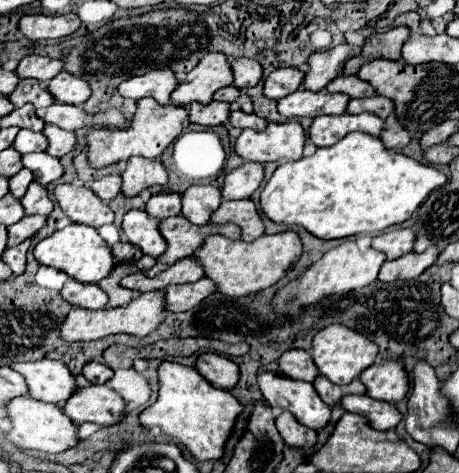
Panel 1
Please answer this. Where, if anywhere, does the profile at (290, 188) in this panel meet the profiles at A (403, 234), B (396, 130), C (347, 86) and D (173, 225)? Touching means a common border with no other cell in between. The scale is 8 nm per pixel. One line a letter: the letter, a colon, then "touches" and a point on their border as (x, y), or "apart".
A: touches (381, 231)
B: touches (388, 147)
C: apart
D: apart

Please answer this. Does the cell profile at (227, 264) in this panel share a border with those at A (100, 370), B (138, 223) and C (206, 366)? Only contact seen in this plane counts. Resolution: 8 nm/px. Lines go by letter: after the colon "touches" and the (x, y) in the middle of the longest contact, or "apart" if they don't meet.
A: apart
B: apart
C: apart

